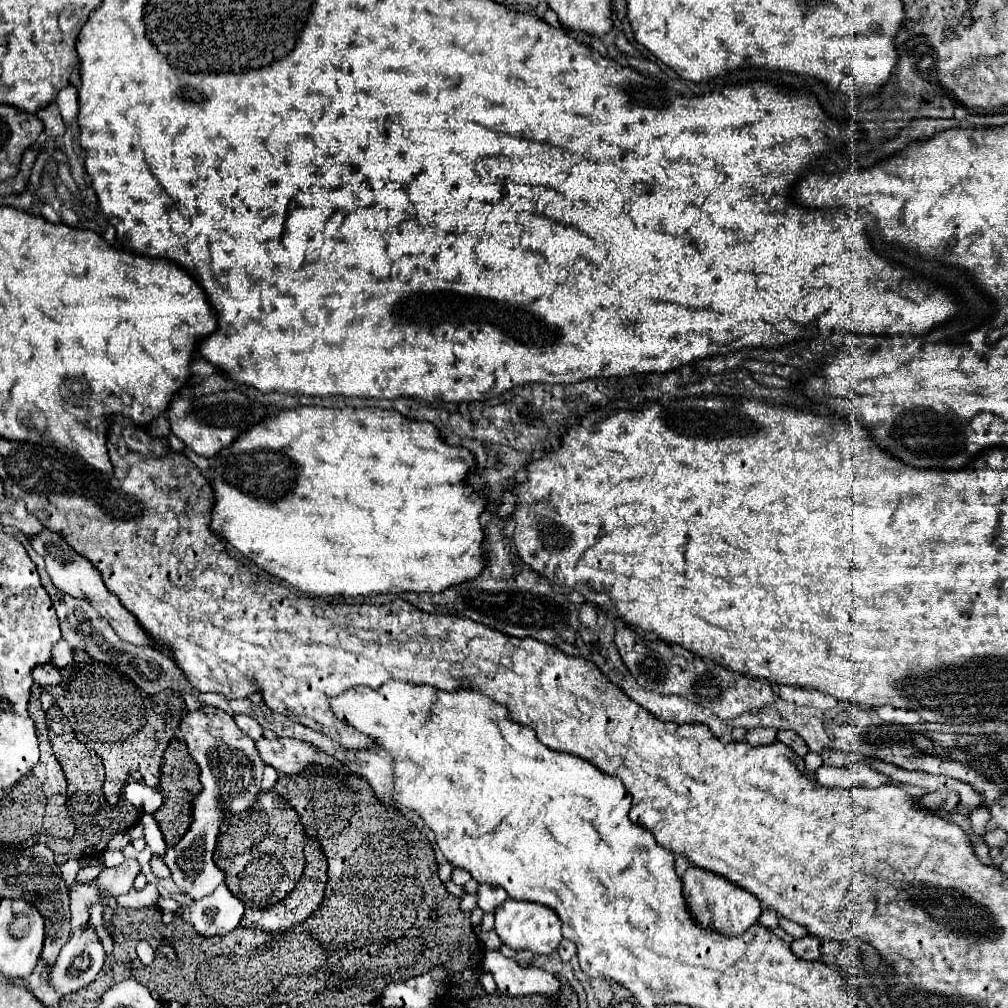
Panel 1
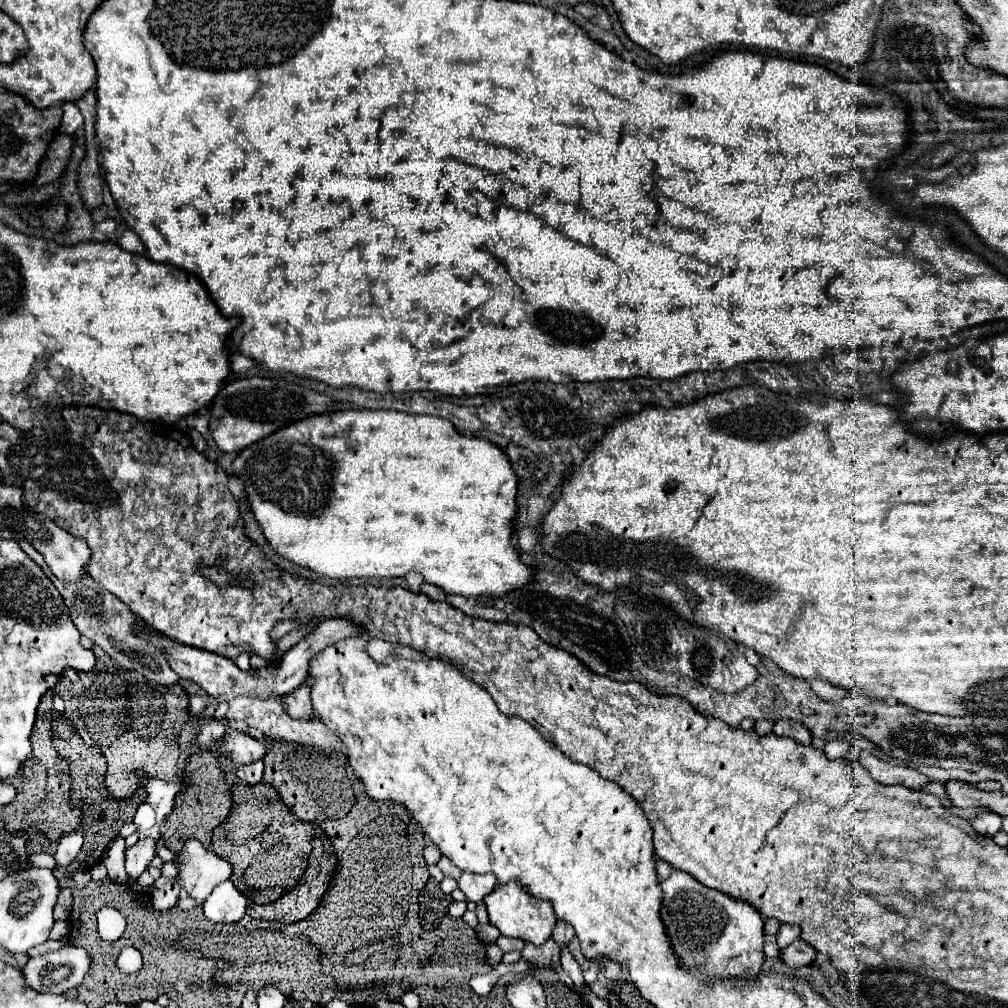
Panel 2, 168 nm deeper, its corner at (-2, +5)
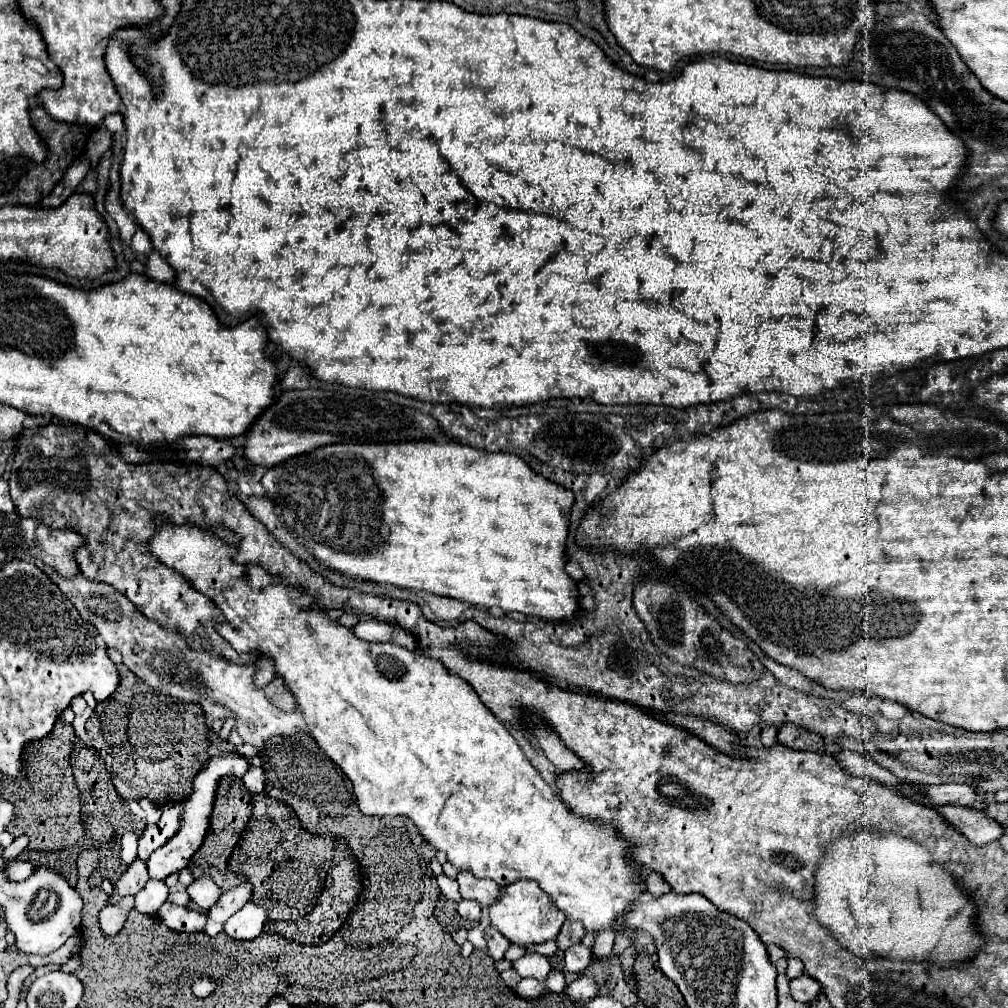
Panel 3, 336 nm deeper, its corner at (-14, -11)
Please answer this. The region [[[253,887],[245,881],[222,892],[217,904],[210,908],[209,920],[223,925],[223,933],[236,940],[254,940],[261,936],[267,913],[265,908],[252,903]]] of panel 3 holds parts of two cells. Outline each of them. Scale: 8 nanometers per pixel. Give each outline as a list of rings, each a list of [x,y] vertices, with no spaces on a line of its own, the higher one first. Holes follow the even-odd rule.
[[[249,881],[231,888],[227,892],[223,891],[217,904],[214,904],[213,908],[207,911],[209,920],[221,925],[225,924],[230,916],[243,908],[243,905],[252,901],[252,896],[253,887]]]
[[[249,901],[223,924],[223,933],[236,940],[254,940],[261,936],[266,919],[266,909]]]

